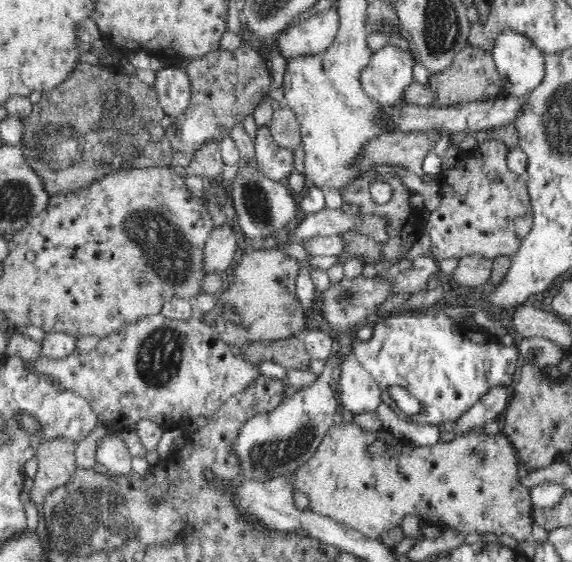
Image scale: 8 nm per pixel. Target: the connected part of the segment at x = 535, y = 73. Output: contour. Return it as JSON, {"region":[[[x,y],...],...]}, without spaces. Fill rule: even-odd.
{"region":[[[505,27],[495,38],[495,46],[491,48],[497,72],[500,74],[503,90],[508,96],[521,97],[529,95],[539,86],[545,74],[545,57],[538,46],[528,37],[519,34],[513,27]]]}

